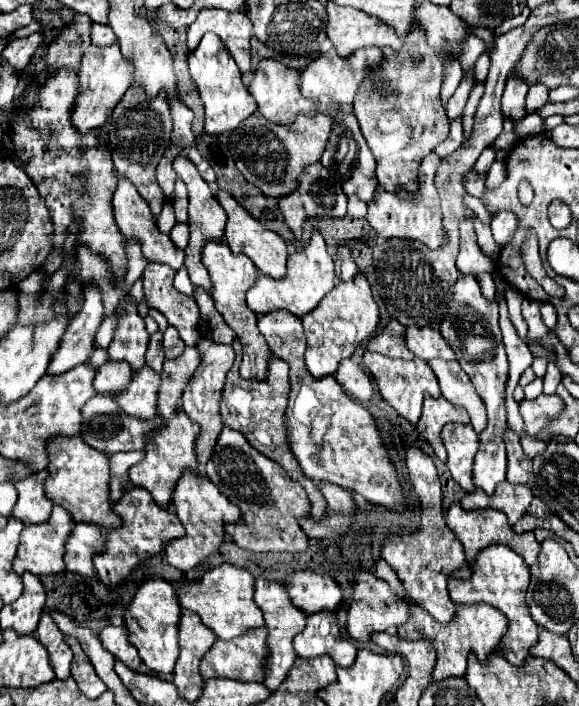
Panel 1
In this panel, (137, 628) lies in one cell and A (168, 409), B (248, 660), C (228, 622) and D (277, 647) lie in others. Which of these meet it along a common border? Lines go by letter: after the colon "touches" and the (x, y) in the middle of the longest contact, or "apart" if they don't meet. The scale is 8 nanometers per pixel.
A: apart
B: apart
C: touches (178, 597)
D: apart

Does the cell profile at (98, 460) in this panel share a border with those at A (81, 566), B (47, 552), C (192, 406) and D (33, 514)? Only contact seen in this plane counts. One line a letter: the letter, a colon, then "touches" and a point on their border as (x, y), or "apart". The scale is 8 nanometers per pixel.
A: touches (92, 525)
B: touches (66, 510)
C: apart
D: touches (44, 488)

